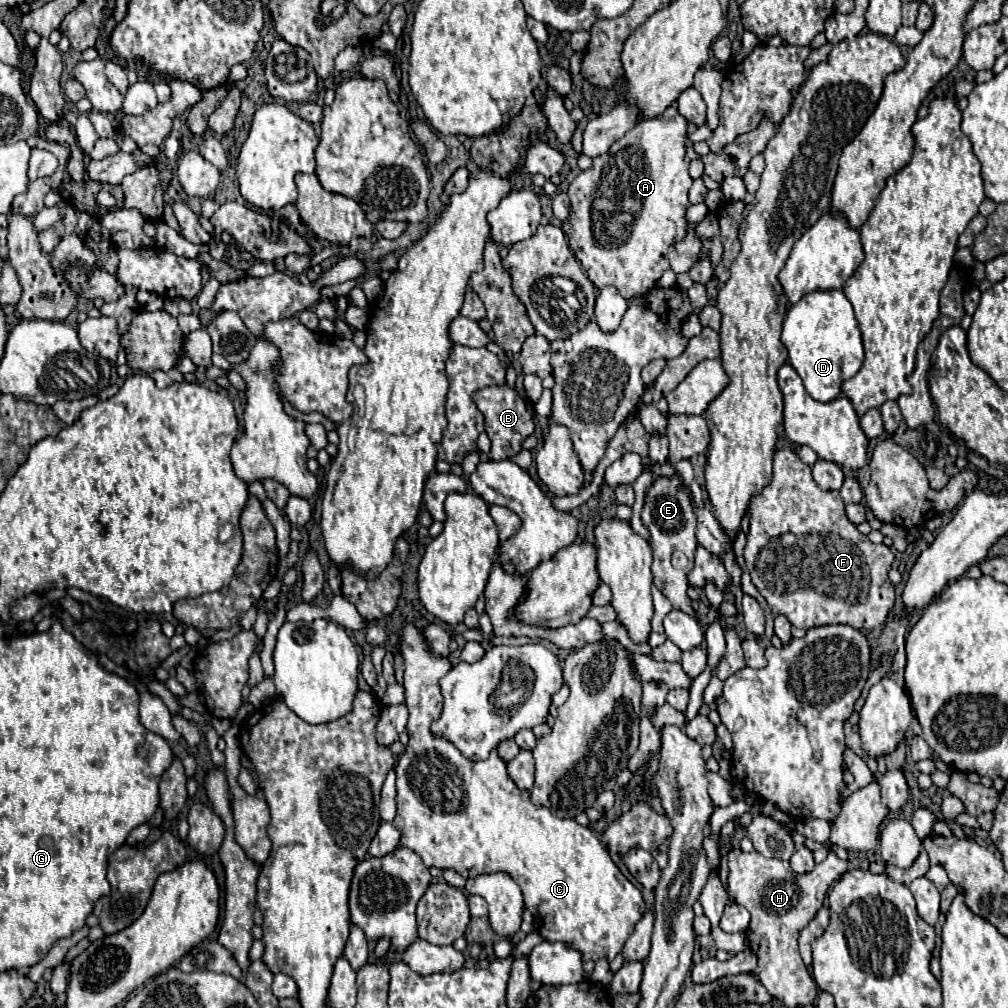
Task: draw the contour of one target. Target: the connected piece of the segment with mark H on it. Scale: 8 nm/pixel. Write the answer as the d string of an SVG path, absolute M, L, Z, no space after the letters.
M741 849L729 851L729 877L727 877L727 893L731 901L745 907L751 913L751 925L747 929L749 947L755 953L759 965L755 969L757 979L767 987L767 991L781 999L787 1007L805 1007L811 1005L817 997L815 979L809 975L799 949L797 937L801 929L815 917L815 913L823 907L827 889L847 871L847 861L839 859L835 853L829 853L823 863L819 863L809 873L795 873L789 867L789 861L767 859L753 853L743 853Z

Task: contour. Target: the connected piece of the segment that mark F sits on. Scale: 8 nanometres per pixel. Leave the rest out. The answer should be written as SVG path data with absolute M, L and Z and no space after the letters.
M781 449L781 451L775 451L775 459L773 459L773 481L771 485L767 485L759 497L755 497L751 501L751 511L749 511L749 519L751 519L751 525L749 525L749 535L747 535L747 547L745 547L745 565L751 573L751 583L759 589L759 593L765 597L769 609L773 611L773 615L785 615L793 627L797 629L811 629L811 627L821 627L821 625L851 625L855 627L857 631L861 633L869 633L877 627L881 627L889 615L889 611L893 609L893 603L895 603L895 591L893 591L893 585L887 577L887 571L891 569L891 563L893 563L893 553L887 545L875 545L867 539L867 535L859 533L857 527L847 521L847 515L845 515L845 503L843 499L839 497L837 491L823 491L815 485L813 477L811 477L811 467L805 465L791 449Z

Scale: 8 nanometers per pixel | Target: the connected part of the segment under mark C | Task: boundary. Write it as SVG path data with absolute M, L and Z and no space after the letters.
M405 623L401 631L401 653L405 657L403 687L405 705L409 709L409 743L395 767L397 815L393 825L401 831L401 845L415 851L427 867L453 869L465 879L499 871L511 875L523 891L525 907L533 913L539 935L549 943L567 943L571 949L581 953L583 961L597 961L621 953L625 941L635 929L635 923L647 911L641 891L619 871L607 849L589 827L581 827L573 819L559 819L547 807L533 805L529 791L517 789L511 781L507 763L499 759L497 751L493 751L487 761L473 763L467 761L449 741L431 737L429 725L435 717L439 717L439 709L443 707L439 679L447 673L447 669L451 669L451 663L445 657L433 657L423 641L421 629L411 623Z

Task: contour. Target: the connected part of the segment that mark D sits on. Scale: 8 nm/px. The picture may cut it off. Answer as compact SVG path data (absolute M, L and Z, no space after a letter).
M841 289L813 291L795 303L785 315L781 341L789 351L789 365L803 379L805 391L821 403L837 399L841 383L851 379L865 359L853 307Z

